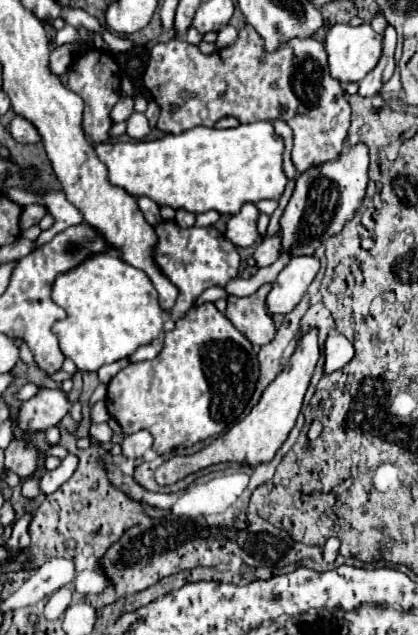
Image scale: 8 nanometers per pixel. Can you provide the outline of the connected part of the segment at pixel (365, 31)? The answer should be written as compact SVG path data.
M362 23L358 27L352 25L334 25L324 41L326 53L328 53L328 65L330 75L338 79L340 83L360 81L364 79L380 61L382 55L382 35L376 33L368 23Z

